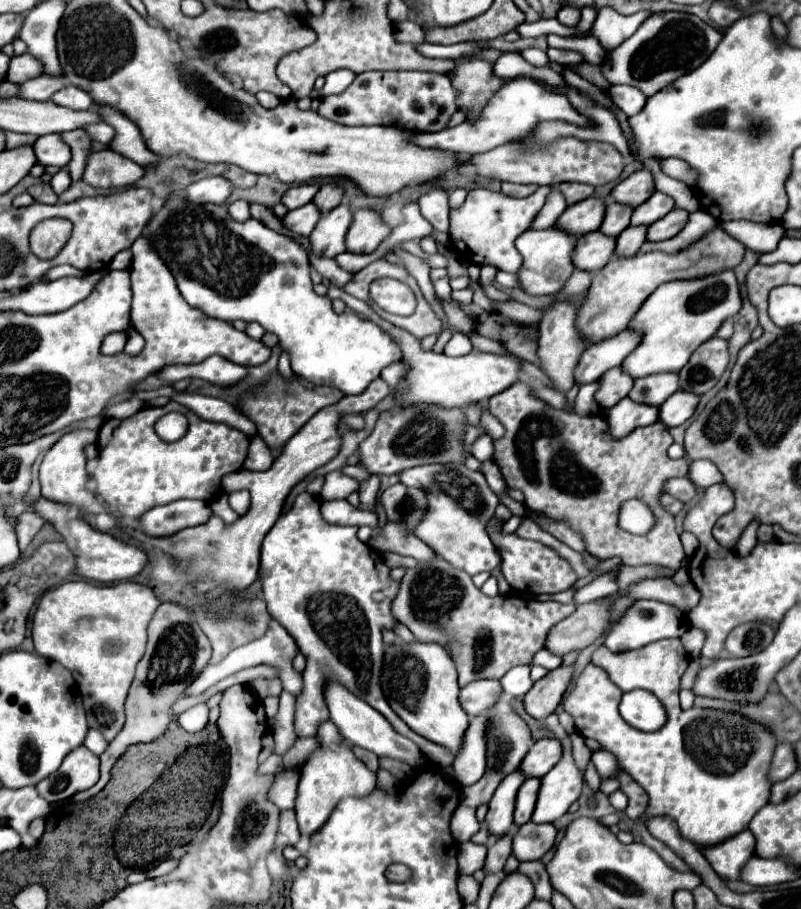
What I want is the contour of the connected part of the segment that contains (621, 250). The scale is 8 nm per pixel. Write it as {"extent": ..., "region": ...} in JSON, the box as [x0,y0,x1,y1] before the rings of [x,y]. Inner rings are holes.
{"extent":[616,227,648,257],"region":[[[628,227],[618,235],[616,253],[622,257],[632,257],[638,253],[640,245],[646,241],[648,227]]]}

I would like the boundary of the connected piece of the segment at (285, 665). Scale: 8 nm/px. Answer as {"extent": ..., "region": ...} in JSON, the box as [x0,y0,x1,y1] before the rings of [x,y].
{"extent":[184,619,302,697],"region":[[[272,619],[268,631],[266,631],[260,639],[256,639],[256,641],[252,641],[252,643],[248,643],[248,645],[242,645],[242,647],[230,651],[228,657],[222,659],[222,661],[216,663],[216,665],[206,665],[204,671],[188,685],[188,689],[184,691],[184,695],[186,695],[186,697],[198,697],[198,695],[202,695],[204,691],[208,691],[212,685],[216,685],[218,681],[226,679],[228,675],[238,673],[238,671],[248,669],[248,667],[256,667],[256,665],[272,665],[272,667],[278,667],[278,669],[280,669],[280,679],[282,679],[282,683],[284,683],[284,689],[290,691],[292,695],[300,695],[300,693],[302,693],[302,675],[292,669],[292,659],[298,655],[298,651],[300,651],[300,649],[296,647],[296,641],[292,639],[292,635],[288,635],[288,631],[284,631],[284,627],[282,627],[278,621]]]}

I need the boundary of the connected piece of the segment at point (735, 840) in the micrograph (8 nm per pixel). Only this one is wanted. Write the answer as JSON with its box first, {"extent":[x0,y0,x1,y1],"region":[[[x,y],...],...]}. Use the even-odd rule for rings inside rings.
{"extent":[700,830,755,881],"region":[[[744,830],[718,845],[700,847],[700,851],[722,879],[740,881],[742,867],[754,855],[755,838],[750,830]]]}

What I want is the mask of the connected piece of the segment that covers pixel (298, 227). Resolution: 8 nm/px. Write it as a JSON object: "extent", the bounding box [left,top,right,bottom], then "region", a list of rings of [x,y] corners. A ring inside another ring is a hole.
{"extent":[282,203,320,237],"region":[[[308,203],[308,205],[300,207],[300,209],[290,211],[282,221],[290,231],[294,231],[294,233],[298,233],[302,237],[308,237],[312,233],[312,229],[316,227],[318,219],[320,219],[318,207],[314,203]]]}

